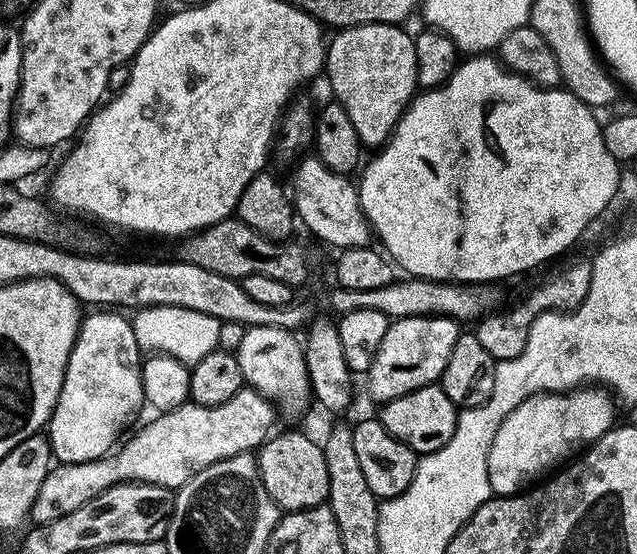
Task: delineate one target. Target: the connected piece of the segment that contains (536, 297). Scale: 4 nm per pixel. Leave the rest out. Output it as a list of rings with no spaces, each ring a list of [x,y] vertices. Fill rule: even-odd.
[[[589,261],[574,262],[571,266],[566,266],[558,274],[558,279],[551,286],[546,286],[543,290],[538,290],[531,296],[530,302],[522,302],[519,306],[514,306],[511,310],[499,308],[483,317],[477,323],[476,333],[480,344],[488,356],[492,356],[495,362],[512,360],[524,352],[528,332],[532,324],[537,320],[540,311],[569,312],[577,308],[588,296],[588,288],[592,284],[593,265]],[[539,306],[539,307],[538,307]]]

